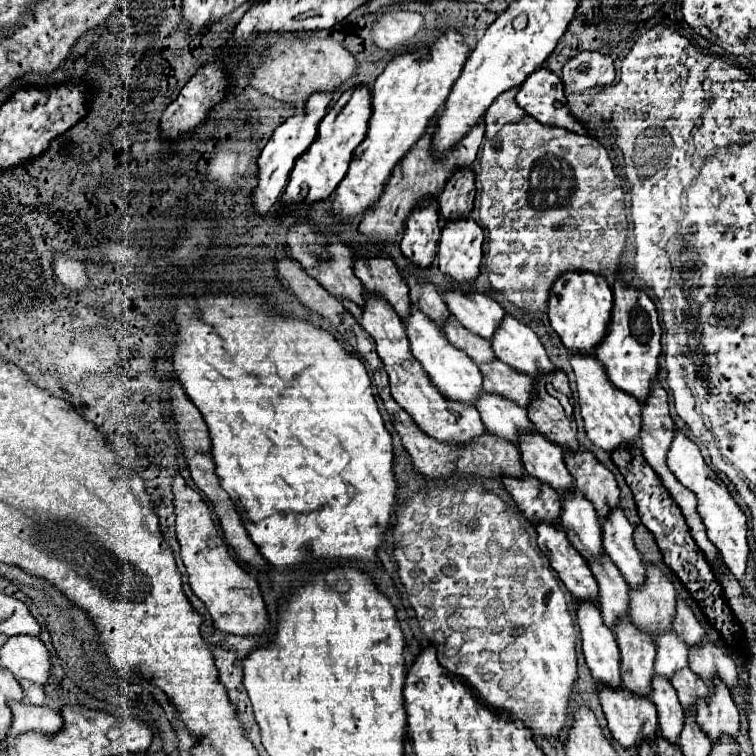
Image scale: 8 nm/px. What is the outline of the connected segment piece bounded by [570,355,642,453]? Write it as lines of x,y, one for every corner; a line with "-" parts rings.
572,357
572,369
576,373
578,383
578,399
580,399
580,413
586,425
588,439
606,453
620,449
622,445
632,445
642,433
642,407
632,397
624,397
606,381
606,373
602,373
602,365
592,357

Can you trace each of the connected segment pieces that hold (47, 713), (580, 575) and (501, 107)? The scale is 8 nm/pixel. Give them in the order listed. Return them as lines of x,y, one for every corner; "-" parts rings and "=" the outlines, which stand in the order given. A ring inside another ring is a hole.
10,701
10,709
12,709
12,727
8,733
8,741
14,741
14,737
20,737
28,731
52,737
62,729
60,713
44,705
36,707
30,703
=
536,525
536,531
540,551
550,559
550,565
572,597
576,601
596,601
596,579
592,577
586,561
582,561
582,557
578,557
576,549
570,545
566,533
562,533
562,529
550,529
550,525
=
510,89
506,93
502,93
492,105
490,109
486,111
484,115
484,123
486,123
486,141
494,139
496,133
506,125
506,123
512,123
512,121
520,121
524,111
516,105
516,89

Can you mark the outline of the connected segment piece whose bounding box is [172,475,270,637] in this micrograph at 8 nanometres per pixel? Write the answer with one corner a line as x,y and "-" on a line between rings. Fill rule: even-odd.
176,475
172,489
174,489
174,513
176,513
176,535
180,543
180,557
184,561
190,587
194,595
206,605
208,613
212,615
214,627
228,635
242,635
242,637
266,633
270,621
258,583
256,579
250,579
250,575
230,557
230,551
228,547
224,547
224,541
210,517
208,505
194,489
186,485
182,475

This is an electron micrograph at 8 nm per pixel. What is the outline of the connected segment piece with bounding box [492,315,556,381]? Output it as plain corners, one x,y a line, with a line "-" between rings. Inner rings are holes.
506,315
502,329
494,335
492,349
502,363
522,375
528,375
532,381
556,371
536,333
510,315

